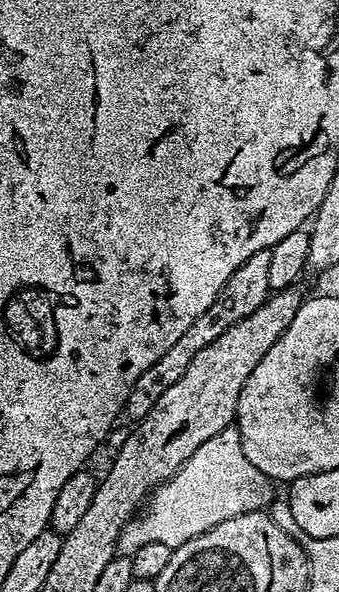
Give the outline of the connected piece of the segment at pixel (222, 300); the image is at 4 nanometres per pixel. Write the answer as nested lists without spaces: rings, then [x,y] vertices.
[[[270,250],[254,252],[254,256],[250,256],[250,260],[243,262],[234,272],[234,276],[226,280],[214,304],[210,304],[210,308],[206,308],[206,312],[202,312],[202,316],[198,316],[198,320],[194,320],[194,324],[190,324],[190,328],[182,332],[182,337],[161,358],[154,360],[154,364],[150,364],[150,368],[146,368],[142,376],[138,376],[138,380],[130,388],[130,396],[124,405],[124,414],[132,417],[133,423],[141,422],[146,412],[150,412],[154,404],[158,404],[159,398],[182,377],[182,372],[186,372],[186,368],[190,368],[190,360],[194,360],[194,356],[198,356],[198,352],[202,352],[206,344],[218,340],[218,336],[222,336],[226,328],[238,324],[238,320],[244,320],[246,316],[250,316],[250,312],[255,312],[264,306],[264,301],[270,293],[269,268]]]

